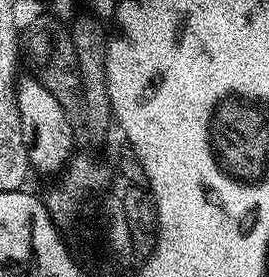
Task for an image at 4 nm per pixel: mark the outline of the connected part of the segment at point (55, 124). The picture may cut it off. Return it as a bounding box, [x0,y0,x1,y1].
[16,76,75,176]

